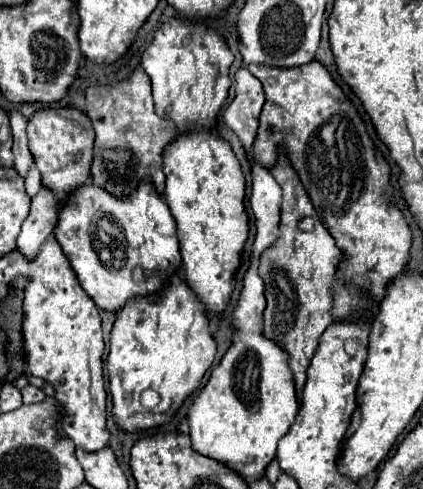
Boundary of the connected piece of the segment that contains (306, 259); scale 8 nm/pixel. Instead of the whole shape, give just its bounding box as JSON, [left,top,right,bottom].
[260,153,340,399]

